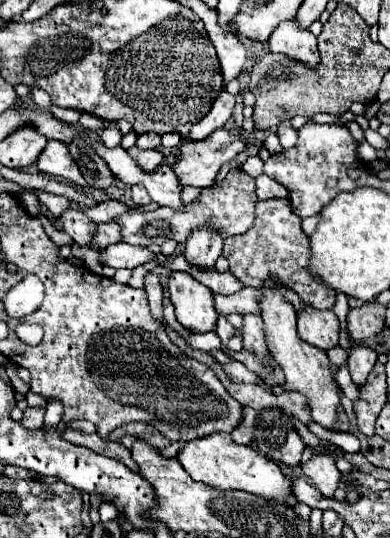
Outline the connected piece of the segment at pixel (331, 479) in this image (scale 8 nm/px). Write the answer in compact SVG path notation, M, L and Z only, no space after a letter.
M327 452L313 454L307 462L301 464L301 470L325 496L329 496L329 498L333 496L335 488L339 486L341 472L337 470L331 454L327 454Z

